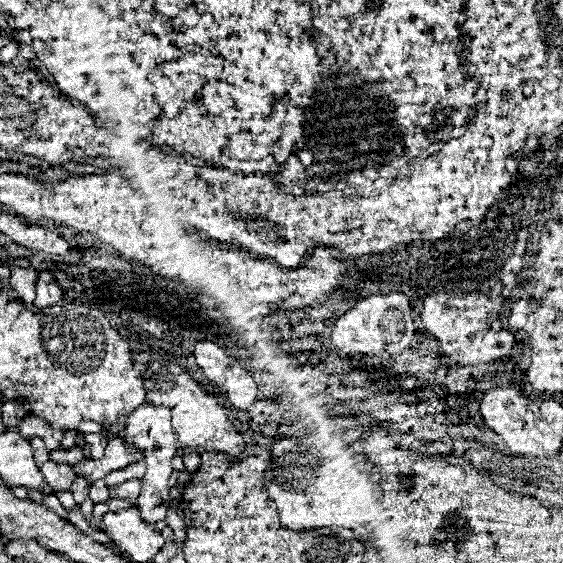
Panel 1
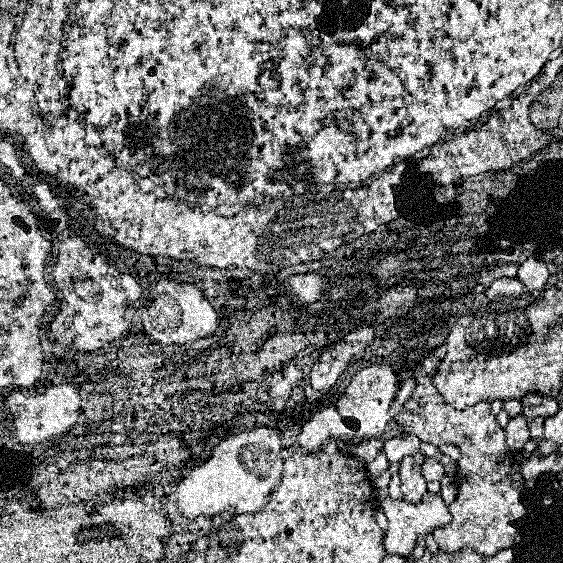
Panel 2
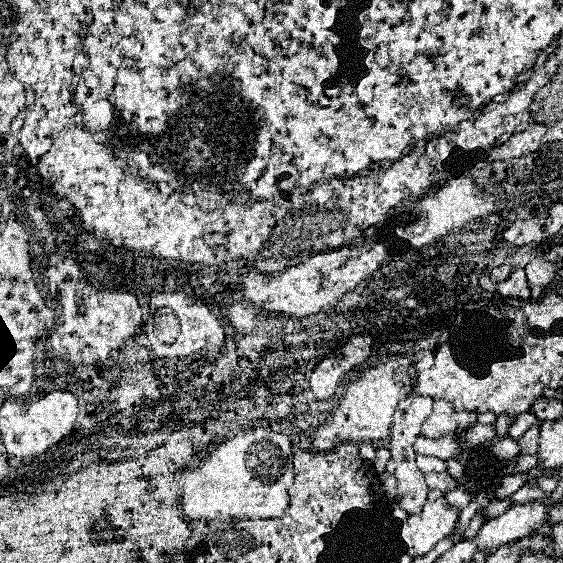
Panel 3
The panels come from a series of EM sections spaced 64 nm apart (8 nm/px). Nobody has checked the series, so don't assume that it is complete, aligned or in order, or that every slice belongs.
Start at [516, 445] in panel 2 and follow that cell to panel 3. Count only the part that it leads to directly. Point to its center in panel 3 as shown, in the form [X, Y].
[505, 449]

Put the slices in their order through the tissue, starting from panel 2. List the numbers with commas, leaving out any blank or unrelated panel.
2, 3, 1

